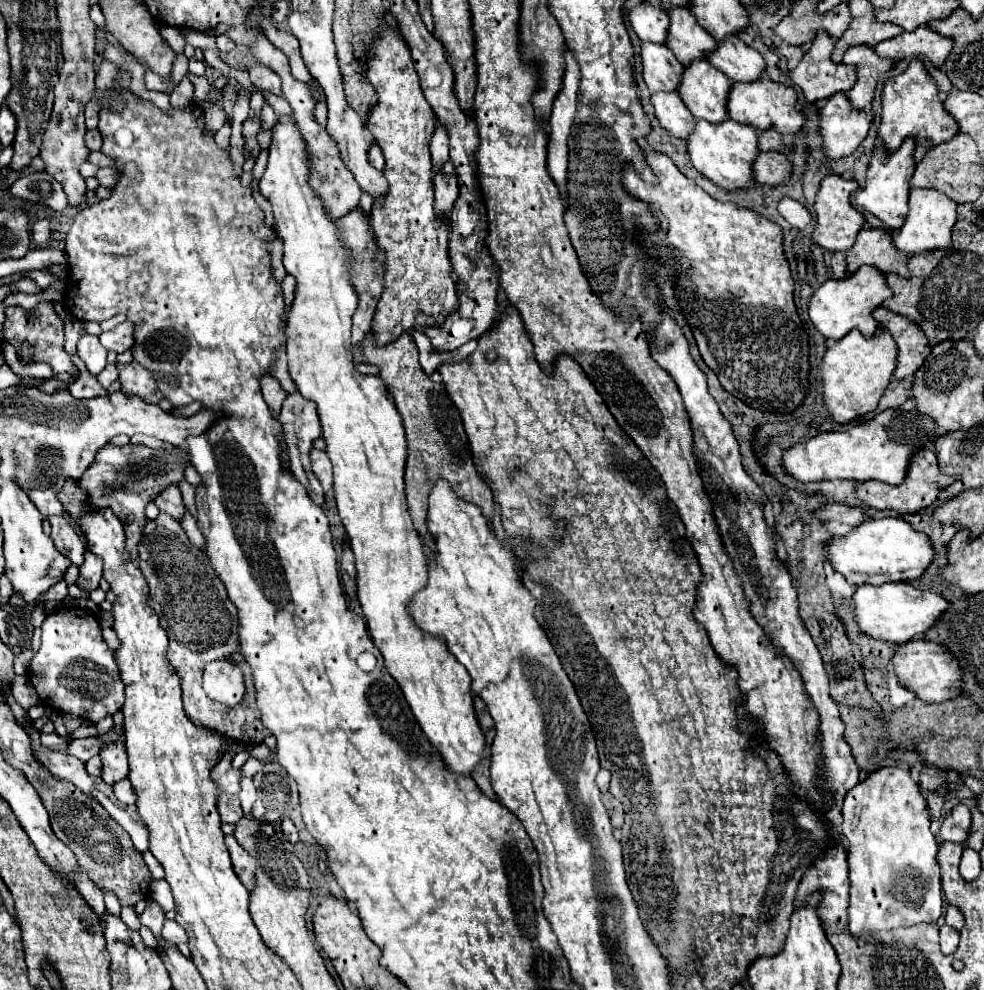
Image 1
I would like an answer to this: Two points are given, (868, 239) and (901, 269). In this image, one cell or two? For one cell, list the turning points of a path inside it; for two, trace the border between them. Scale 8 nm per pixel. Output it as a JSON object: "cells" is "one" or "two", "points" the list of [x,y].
{"cells":"one","points":[[881,259]]}

